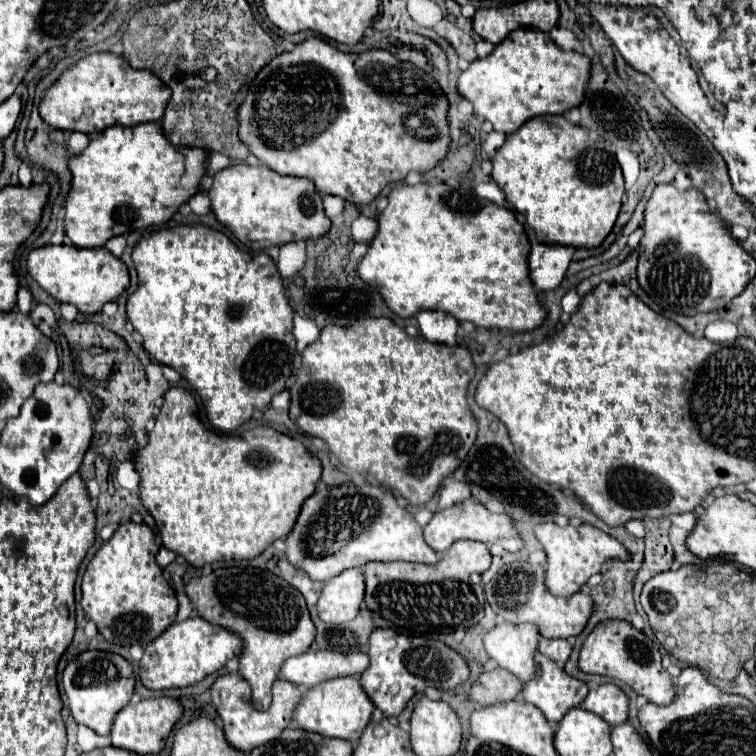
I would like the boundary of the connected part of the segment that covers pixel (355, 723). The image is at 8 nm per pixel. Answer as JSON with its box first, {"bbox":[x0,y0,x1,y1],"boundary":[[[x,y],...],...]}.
{"bbox":[293,678,373,742],"boundary":[[[335,678],[325,680],[323,684],[317,684],[309,688],[293,712],[293,722],[297,728],[305,732],[315,732],[327,738],[341,738],[349,742],[357,742],[363,728],[367,726],[373,712],[373,704],[367,700],[367,694],[359,686],[357,678]]]}

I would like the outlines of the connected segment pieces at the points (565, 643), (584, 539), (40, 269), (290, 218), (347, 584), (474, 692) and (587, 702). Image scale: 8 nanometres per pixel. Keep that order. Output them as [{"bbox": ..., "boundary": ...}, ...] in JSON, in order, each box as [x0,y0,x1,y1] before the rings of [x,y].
[{"bbox":[537,638,571,666],"boundary":[[[541,638],[539,640],[539,646],[537,650],[541,654],[545,654],[547,658],[551,658],[553,662],[557,662],[559,666],[565,666],[569,654],[571,654],[571,642],[569,640],[547,640],[547,638]]]},{"bbox":[533,522,627,596],"boundary":[[[545,522],[545,524],[539,524],[533,532],[547,554],[545,586],[553,596],[575,594],[587,582],[589,576],[599,572],[601,564],[607,558],[627,558],[627,550],[613,536],[607,536],[605,532],[601,532],[591,524],[557,526],[553,522]]]},{"bbox":[27,244,129,314],"boundary":[[[69,244],[43,246],[29,254],[27,258],[29,276],[47,290],[55,300],[73,304],[81,314],[101,312],[105,302],[115,300],[129,286],[127,266],[115,258],[105,248],[75,248]]]},{"bbox":[207,162,329,250],"boundary":[[[239,162],[219,170],[213,174],[213,188],[207,190],[207,196],[215,218],[251,250],[265,250],[285,242],[319,238],[329,228],[329,218],[321,206],[321,196],[307,178],[281,176],[263,164],[249,166]]]},{"bbox":[317,568,363,624],"boundary":[[[351,568],[325,582],[317,602],[317,614],[327,624],[349,622],[357,616],[359,604],[363,602],[363,572]]]},{"bbox":[469,668,521,706],"boundary":[[[503,668],[481,672],[477,682],[469,688],[469,700],[477,706],[491,706],[497,702],[515,700],[521,692],[521,682]]]},{"bbox":[581,684,627,726],"boundary":[[[599,684],[589,690],[581,708],[601,716],[609,726],[619,726],[627,720],[627,696],[615,684]]]}]

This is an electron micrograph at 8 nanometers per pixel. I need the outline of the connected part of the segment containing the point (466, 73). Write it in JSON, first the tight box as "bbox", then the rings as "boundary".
{"bbox":[457,28,589,134],"boundary":[[[523,28],[511,32],[501,44],[495,46],[495,50],[489,56],[471,62],[469,68],[461,72],[457,90],[463,98],[467,98],[473,104],[473,112],[477,118],[489,122],[493,130],[509,134],[515,132],[523,122],[527,122],[533,116],[563,114],[569,108],[577,106],[579,100],[583,100],[583,88],[587,88],[587,72],[589,58],[585,54],[565,52],[549,38],[549,34]]]}

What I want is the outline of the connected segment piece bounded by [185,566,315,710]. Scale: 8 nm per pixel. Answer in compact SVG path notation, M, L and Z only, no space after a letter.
M241 566L219 568L217 572L199 576L185 586L185 592L199 618L241 636L243 652L239 654L239 674L253 690L253 708L269 708L271 684L277 680L283 660L303 654L315 638L315 626L303 596L283 578L267 570Z

